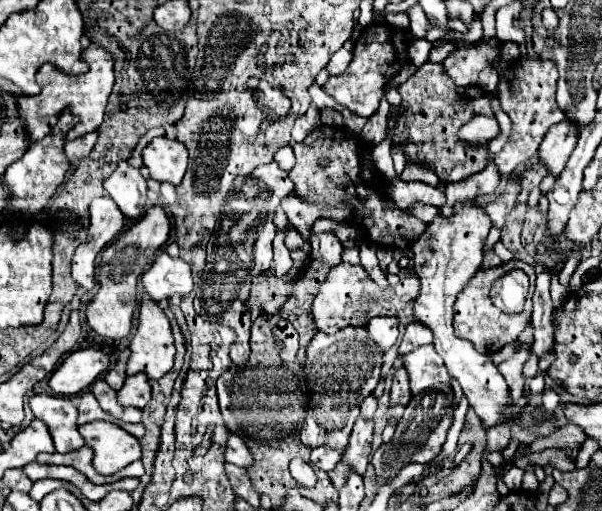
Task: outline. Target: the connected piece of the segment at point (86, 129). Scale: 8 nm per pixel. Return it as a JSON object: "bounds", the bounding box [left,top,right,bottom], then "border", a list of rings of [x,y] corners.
{"bounds":[17,43,115,141],"border":[[[91,43],[83,51],[83,59],[89,63],[89,71],[87,73],[75,77],[75,75],[65,75],[65,73],[57,71],[55,67],[49,67],[49,81],[45,81],[41,85],[41,89],[43,89],[41,95],[35,95],[35,97],[17,97],[19,113],[21,113],[21,117],[27,123],[31,141],[37,141],[37,139],[43,139],[45,135],[49,135],[49,131],[53,129],[53,125],[59,121],[63,109],[71,109],[71,113],[81,119],[69,131],[67,139],[77,139],[77,137],[83,137],[83,135],[87,135],[91,131],[97,131],[97,127],[103,123],[107,99],[109,99],[111,89],[115,85],[113,57],[99,43]]]}

